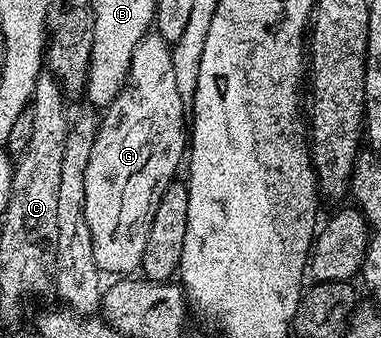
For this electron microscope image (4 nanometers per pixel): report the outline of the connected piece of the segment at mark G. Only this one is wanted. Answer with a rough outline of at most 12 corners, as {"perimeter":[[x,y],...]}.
{"perimeter":[[150,32],[83,176],[95,264],[140,267],[187,154],[170,43]]}

